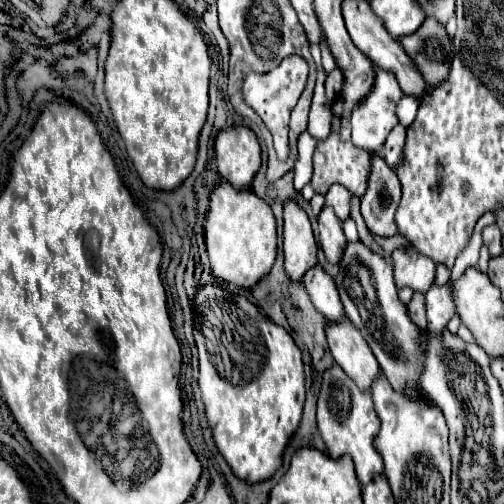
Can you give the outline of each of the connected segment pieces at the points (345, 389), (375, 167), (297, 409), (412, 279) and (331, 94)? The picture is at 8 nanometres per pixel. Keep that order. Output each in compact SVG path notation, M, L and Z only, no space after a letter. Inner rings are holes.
M332 365L322 379L322 389L318 395L318 429L326 443L328 455L338 459L342 455L350 455L356 465L356 475L362 485L370 483L376 473L382 473L384 465L380 455L376 453L372 439L380 429L380 419L376 417L374 403L370 391L360 391L358 385L340 369L340 365Z
M380 153L372 155L368 189L362 195L362 217L366 227L380 237L398 233L394 213L400 203L400 181L396 171L386 165Z
M202 285L192 307L194 339L200 353L198 385L214 443L238 479L264 481L280 467L284 447L302 419L306 397L302 353L284 327L272 323L242 295Z
M398 247L392 253L392 263L394 263L394 279L398 289L410 287L412 291L426 293L434 283L436 265L420 253L416 253L416 261L410 261L410 251L406 247Z
M334 69L332 73L328 73L328 77L326 77L326 97L330 101L336 101L336 93L340 93L342 87L344 87L344 73L340 73L340 69Z

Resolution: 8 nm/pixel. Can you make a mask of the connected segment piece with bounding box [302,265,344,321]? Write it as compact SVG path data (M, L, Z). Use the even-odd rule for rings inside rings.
M314 265L312 269L308 269L308 273L302 277L302 285L306 287L312 305L328 321L340 321L344 317L344 307L336 293L334 279L320 265Z

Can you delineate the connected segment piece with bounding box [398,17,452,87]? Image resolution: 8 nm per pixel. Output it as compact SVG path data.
M428 17L424 25L408 35L398 39L402 49L408 51L408 57L418 65L428 87L436 87L446 79L452 63L452 41L446 35L446 29Z

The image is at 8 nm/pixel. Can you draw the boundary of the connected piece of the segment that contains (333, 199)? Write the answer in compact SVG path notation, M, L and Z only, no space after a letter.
M332 185L326 193L326 205L334 209L340 221L344 221L350 215L350 193L342 185Z

